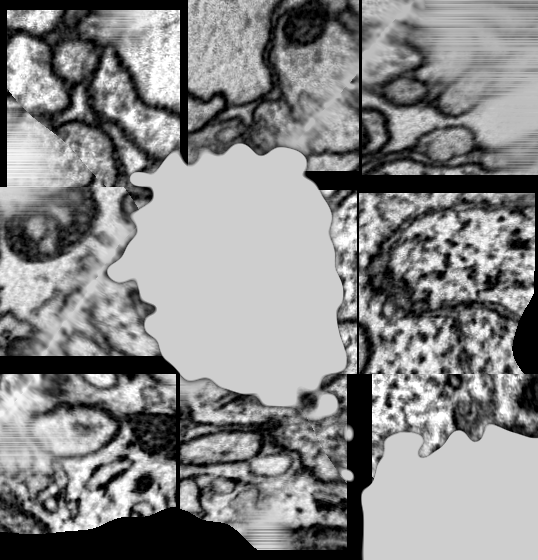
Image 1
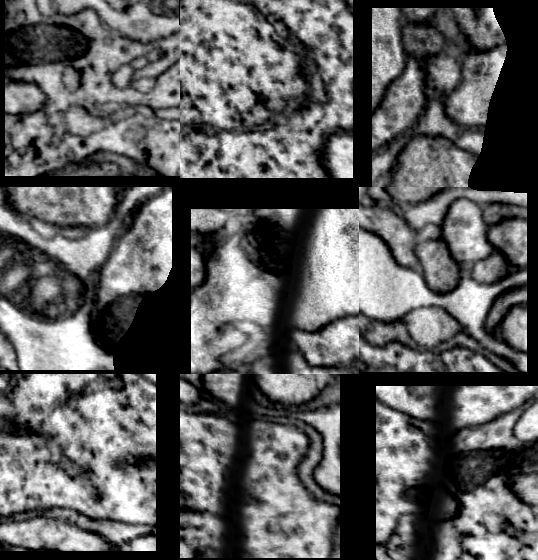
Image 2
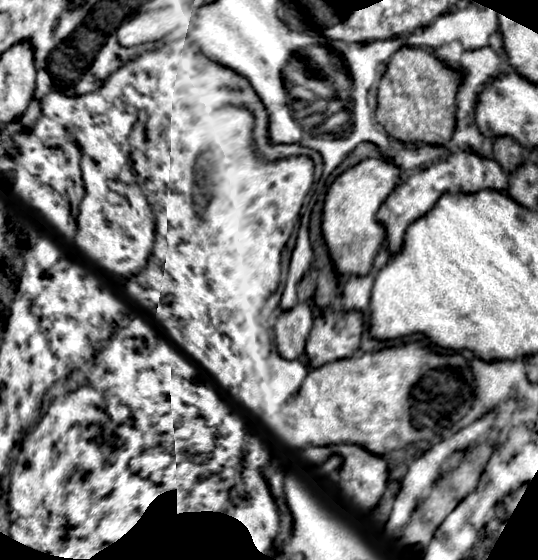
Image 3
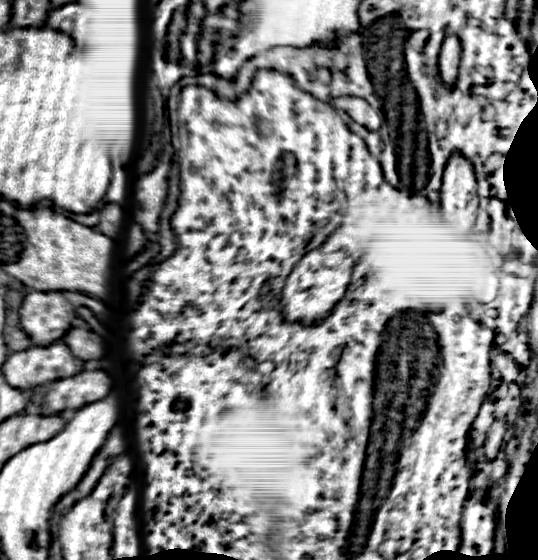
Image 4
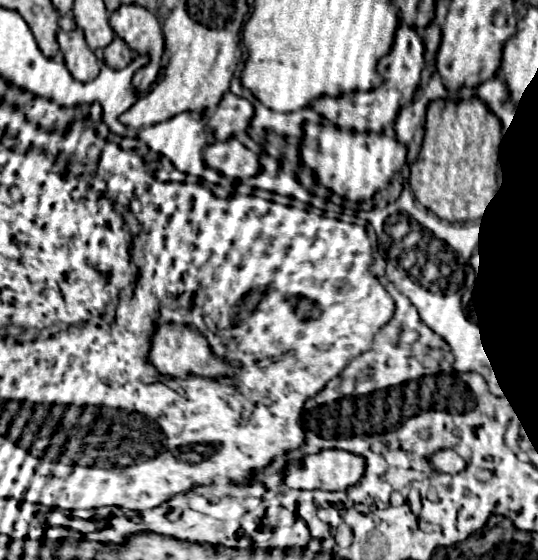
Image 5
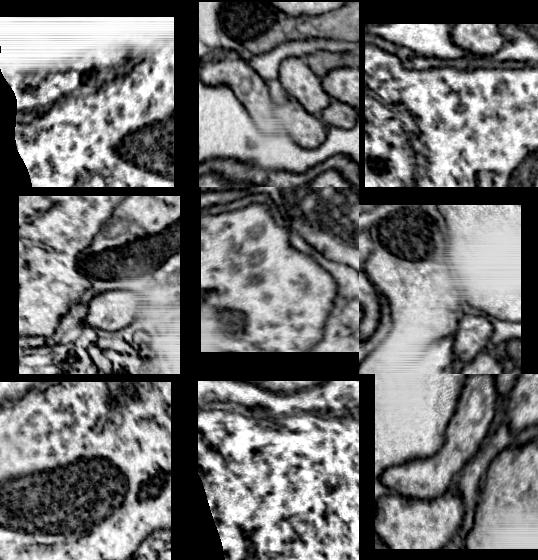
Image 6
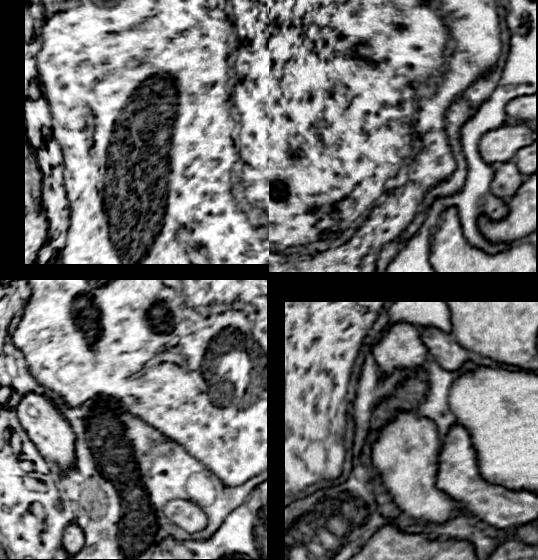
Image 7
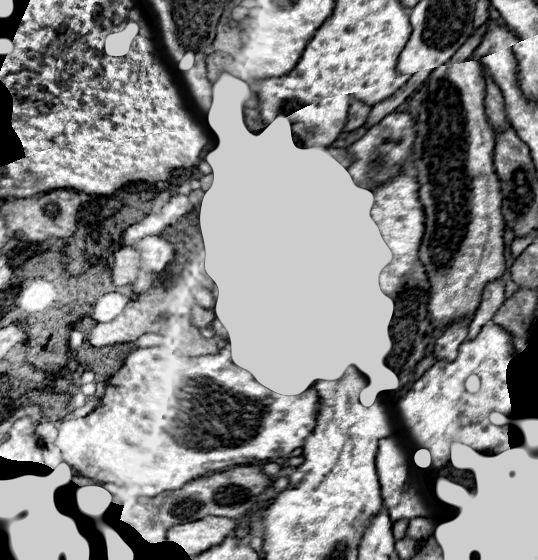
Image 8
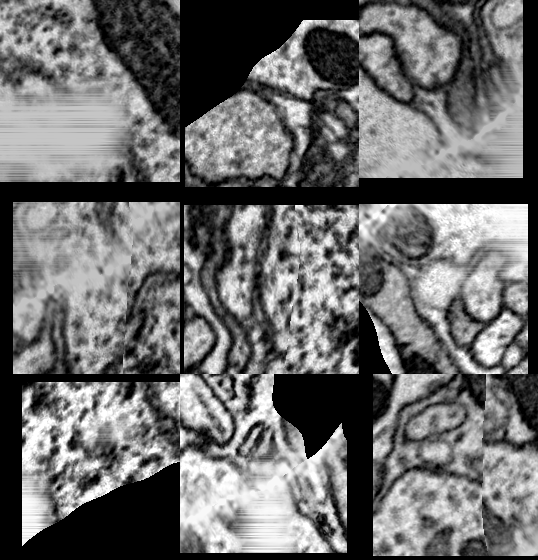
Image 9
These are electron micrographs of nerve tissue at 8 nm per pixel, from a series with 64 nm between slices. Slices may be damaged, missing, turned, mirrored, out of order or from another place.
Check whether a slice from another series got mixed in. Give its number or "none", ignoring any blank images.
8

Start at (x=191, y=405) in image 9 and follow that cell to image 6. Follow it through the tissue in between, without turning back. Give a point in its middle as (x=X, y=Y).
(x=112, y=310)

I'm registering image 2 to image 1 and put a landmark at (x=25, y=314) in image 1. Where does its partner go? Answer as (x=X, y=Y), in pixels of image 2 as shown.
(x=63, y=3)

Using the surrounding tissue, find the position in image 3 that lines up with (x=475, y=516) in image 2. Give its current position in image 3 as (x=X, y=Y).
(x=18, y=38)

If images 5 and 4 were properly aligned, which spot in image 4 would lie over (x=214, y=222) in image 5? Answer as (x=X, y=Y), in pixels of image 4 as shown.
(x=199, y=257)

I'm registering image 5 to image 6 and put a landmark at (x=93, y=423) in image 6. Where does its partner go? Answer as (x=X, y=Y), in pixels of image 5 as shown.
(x=144, y=378)

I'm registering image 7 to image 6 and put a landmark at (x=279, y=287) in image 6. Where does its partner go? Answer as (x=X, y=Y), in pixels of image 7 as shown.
(x=247, y=438)

